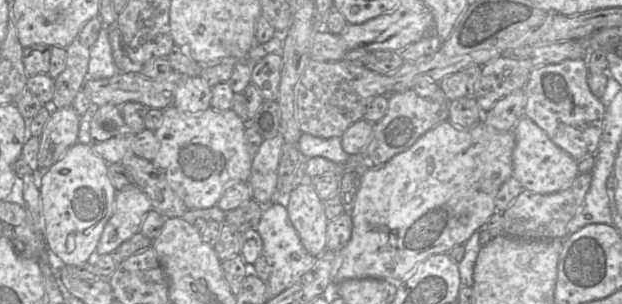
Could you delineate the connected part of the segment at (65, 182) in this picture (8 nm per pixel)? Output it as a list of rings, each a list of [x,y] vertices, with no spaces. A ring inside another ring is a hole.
[[[80,142],[71,146],[58,162],[48,168],[41,182],[41,205],[45,219],[45,242],[48,251],[56,254],[66,266],[93,262],[104,227],[114,212],[116,193],[117,190],[108,177],[108,163],[95,153],[92,146]],[[64,169],[68,170],[65,175],[62,174]],[[71,233],[75,234],[76,247],[74,251],[68,252],[66,240]]]

